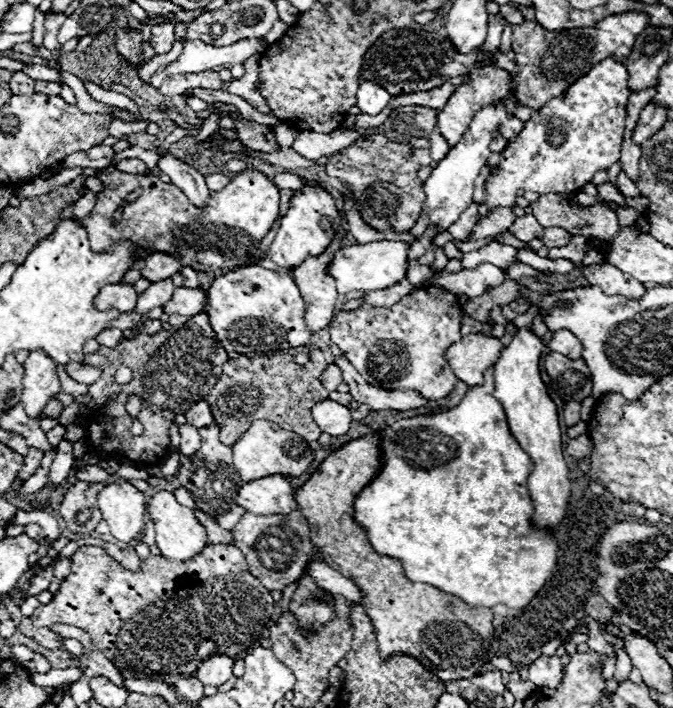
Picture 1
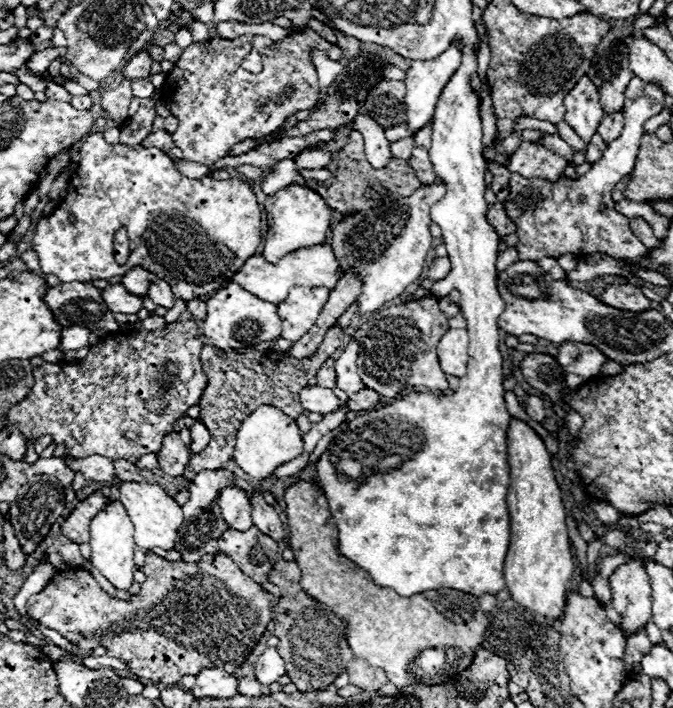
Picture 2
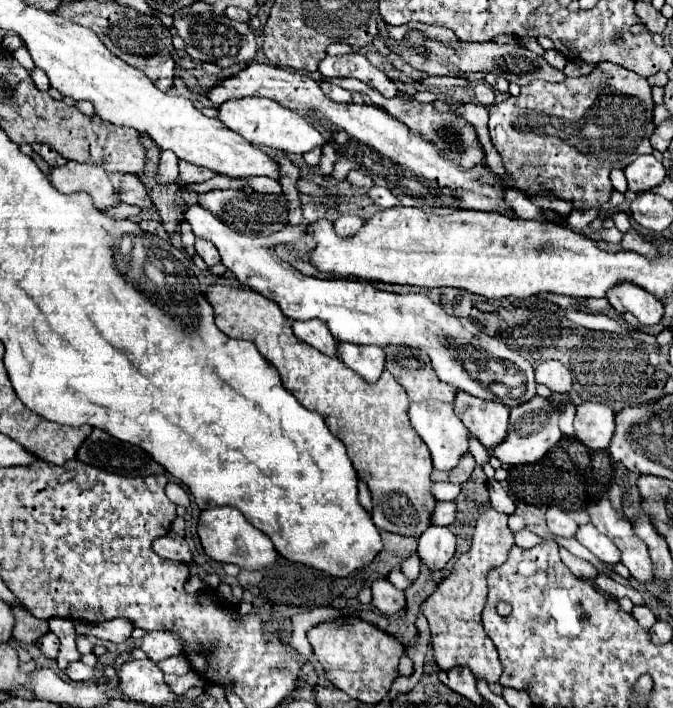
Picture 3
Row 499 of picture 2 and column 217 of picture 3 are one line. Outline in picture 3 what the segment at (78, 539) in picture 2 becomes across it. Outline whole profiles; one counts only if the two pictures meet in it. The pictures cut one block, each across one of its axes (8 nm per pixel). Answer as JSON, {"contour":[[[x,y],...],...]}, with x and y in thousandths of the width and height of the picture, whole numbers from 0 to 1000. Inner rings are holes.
{"contour":[[[377,88],[366,99],[354,102],[345,110],[336,110],[327,121],[309,130],[309,138],[318,150],[327,150],[330,144],[345,138],[366,136],[410,141],[419,150],[449,161],[470,181],[481,181],[481,195],[502,220],[493,240],[493,251],[499,257],[511,257],[520,240],[538,240],[556,254],[559,263],[577,266],[600,291],[618,291],[642,302],[660,302],[660,294],[746,299],[752,305],[761,302],[758,288],[749,282],[752,263],[743,254],[731,260],[713,257],[713,249],[728,243],[722,232],[686,240],[669,223],[660,223],[654,212],[642,206],[642,201],[624,195],[621,189],[612,189],[612,184],[597,178],[597,172],[582,167],[574,155],[565,155],[553,147],[496,144],[478,130],[475,119],[452,102]]]}

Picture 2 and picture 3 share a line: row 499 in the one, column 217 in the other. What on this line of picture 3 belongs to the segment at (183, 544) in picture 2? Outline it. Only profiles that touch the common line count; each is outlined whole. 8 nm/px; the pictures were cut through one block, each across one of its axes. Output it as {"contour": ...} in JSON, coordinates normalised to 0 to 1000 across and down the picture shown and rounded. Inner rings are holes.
{"contour":[[[315,268],[294,277],[294,288],[303,291],[309,299],[321,302],[333,316],[345,319],[345,325],[357,331],[380,331],[398,333],[419,325],[428,316],[428,291],[419,277],[407,274],[363,274],[363,268]]]}

